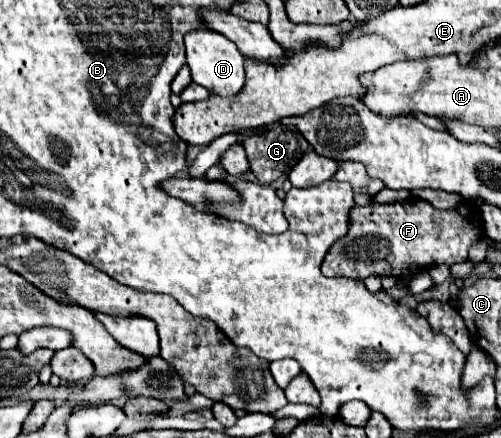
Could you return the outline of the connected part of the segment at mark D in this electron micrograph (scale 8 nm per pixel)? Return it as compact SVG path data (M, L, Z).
M201 29L191 31L191 35L185 35L185 47L187 47L187 65L191 69L191 77L197 85L203 85L211 93L219 97L231 97L237 95L245 85L245 57L239 53L237 45L233 45L227 37L223 37L217 31Z

